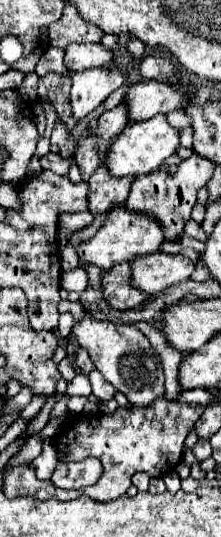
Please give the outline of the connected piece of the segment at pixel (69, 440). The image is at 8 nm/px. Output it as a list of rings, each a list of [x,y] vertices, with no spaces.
[[[161,398],[151,408],[131,410],[117,408],[113,416],[107,414],[67,414],[63,426],[55,436],[55,450],[59,460],[83,460],[95,456],[101,460],[103,473],[96,484],[84,488],[84,494],[99,502],[111,502],[127,492],[135,472],[145,472],[151,478],[165,476],[175,470],[183,458],[183,442],[203,414],[201,404],[169,402]]]

